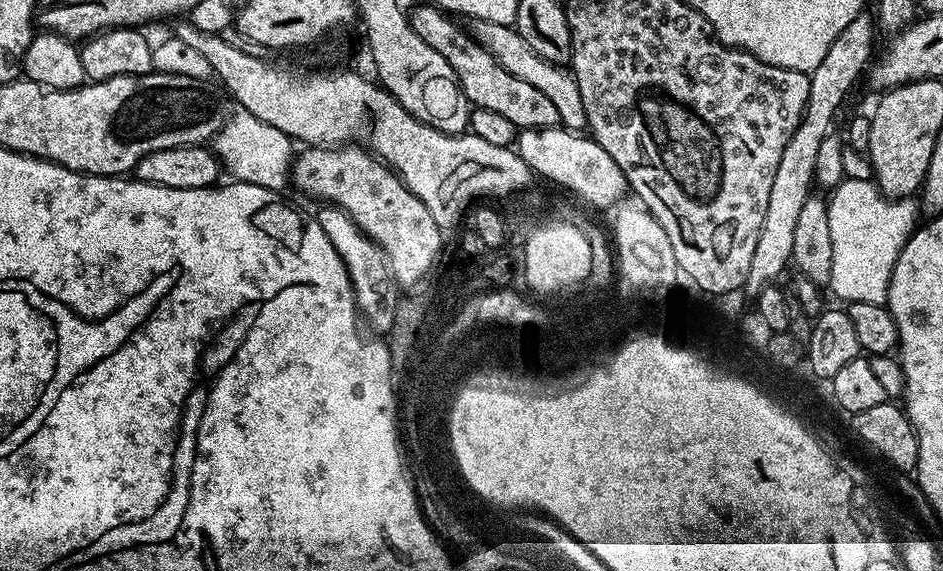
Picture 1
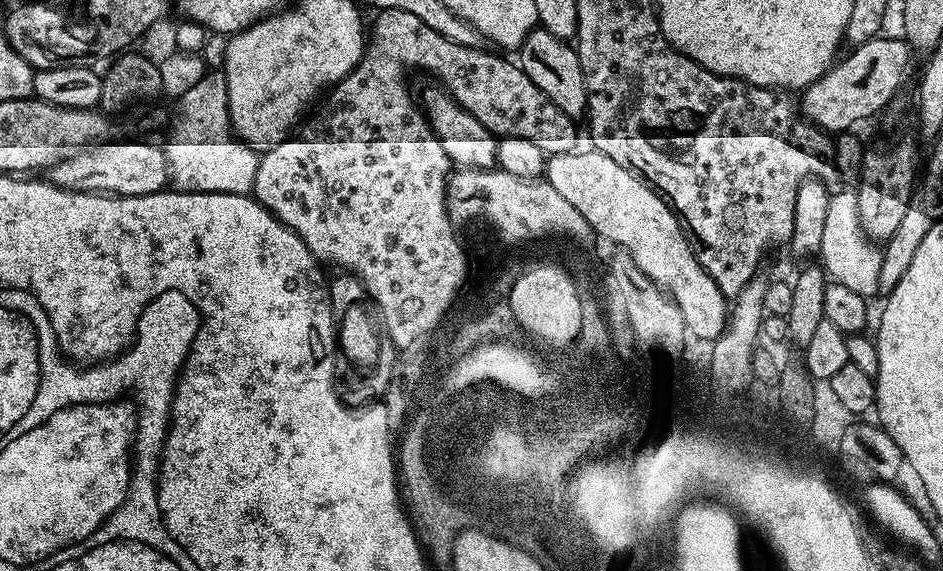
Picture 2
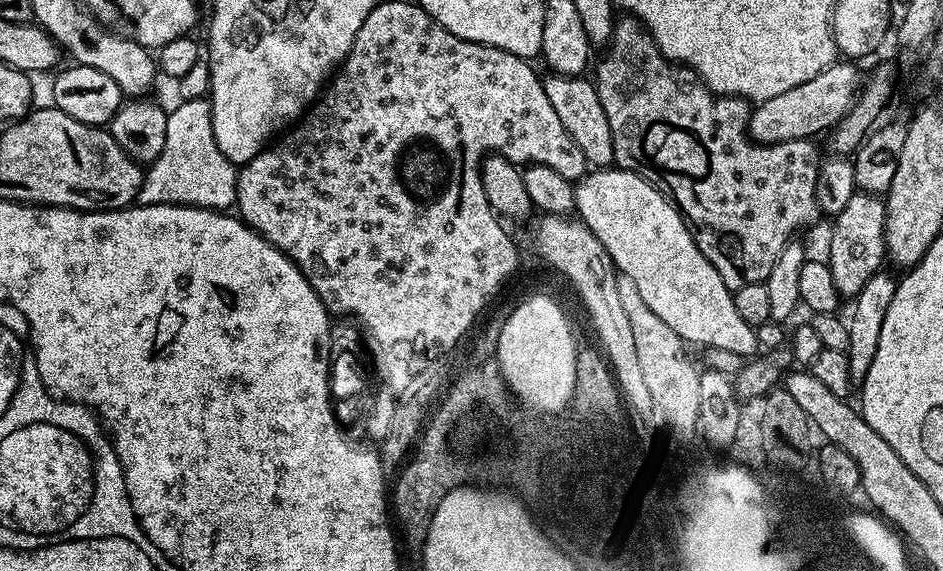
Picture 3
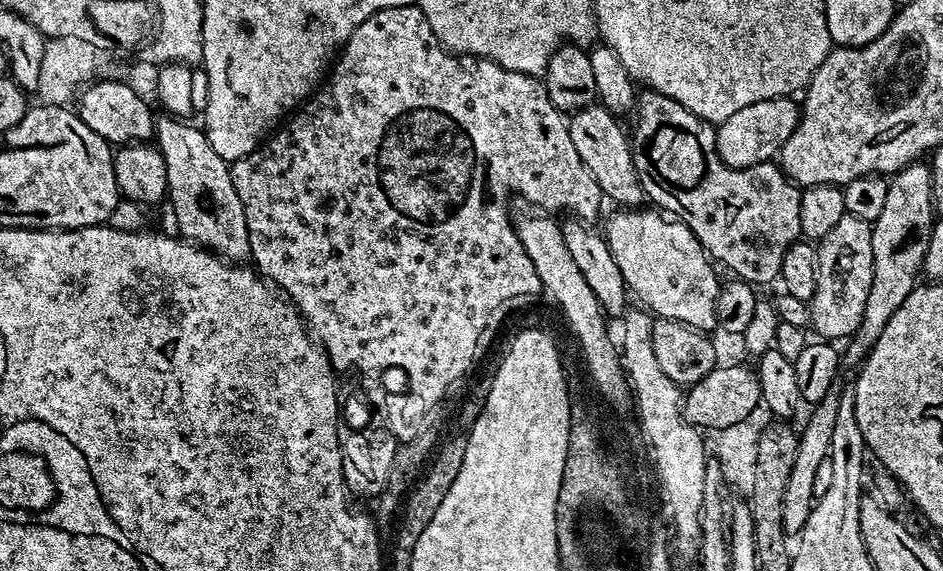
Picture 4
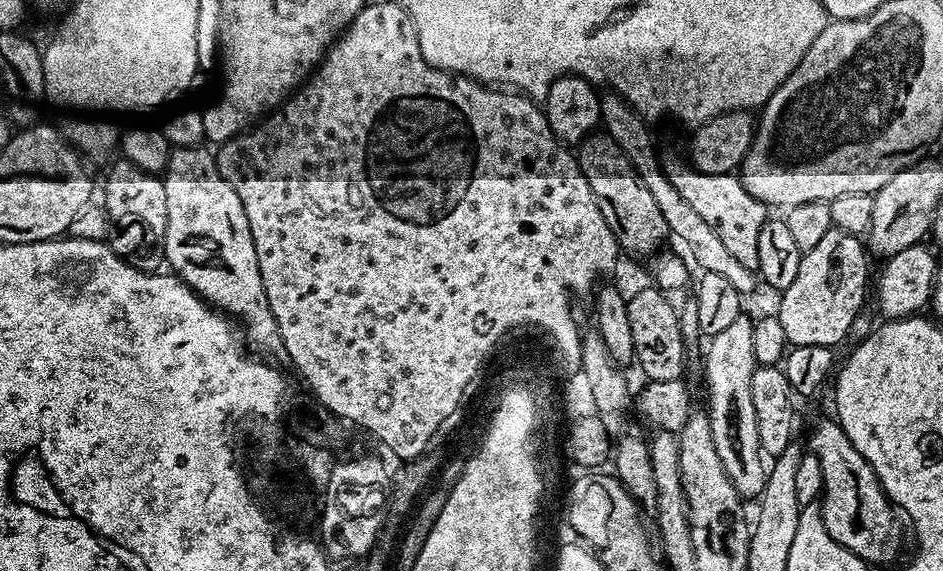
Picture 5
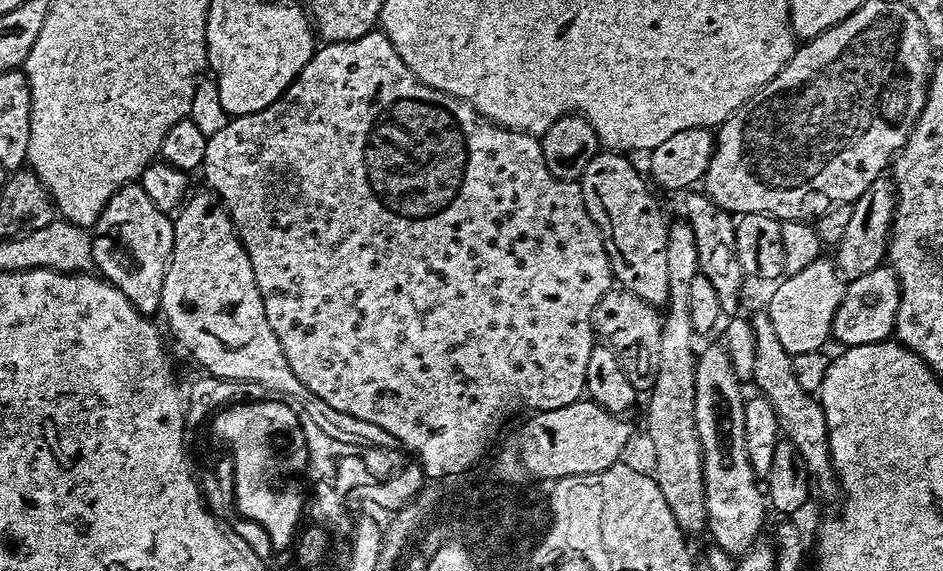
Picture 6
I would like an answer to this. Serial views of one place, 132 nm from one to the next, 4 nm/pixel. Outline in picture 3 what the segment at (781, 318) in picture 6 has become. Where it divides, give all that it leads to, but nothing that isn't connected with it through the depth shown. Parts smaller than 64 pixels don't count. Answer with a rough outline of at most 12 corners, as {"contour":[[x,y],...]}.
{"contour":[[857,190],[831,221],[826,263],[854,298],[885,263],[885,201]]}

